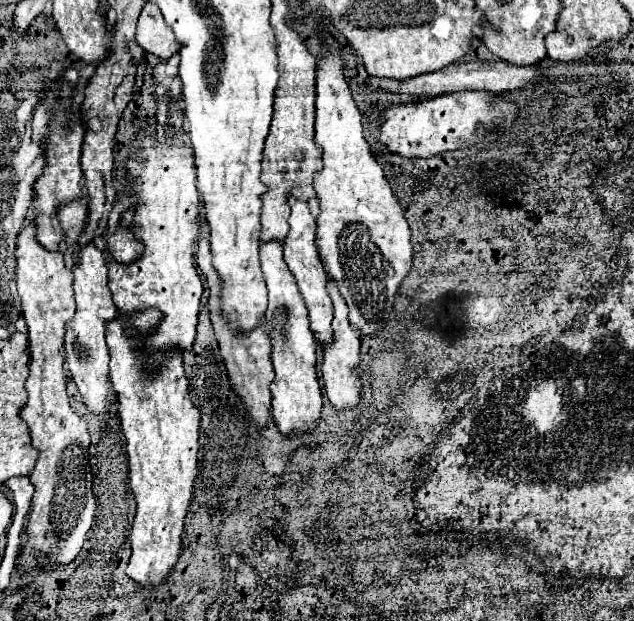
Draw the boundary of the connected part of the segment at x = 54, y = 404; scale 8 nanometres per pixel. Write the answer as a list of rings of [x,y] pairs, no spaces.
[[[24,220],[24,228],[16,238],[16,288],[22,304],[22,316],[28,324],[30,344],[30,376],[26,380],[28,402],[22,410],[32,436],[32,444],[40,450],[38,462],[30,474],[36,486],[32,498],[30,524],[26,526],[28,540],[20,554],[22,570],[36,568],[38,558],[46,556],[42,564],[68,564],[78,556],[96,514],[92,494],[92,472],[88,468],[90,436],[86,422],[82,422],[70,408],[66,396],[66,374],[60,348],[64,344],[64,324],[72,320],[74,290],[72,272],[64,266],[62,250],[50,252],[36,240],[34,220]]]

